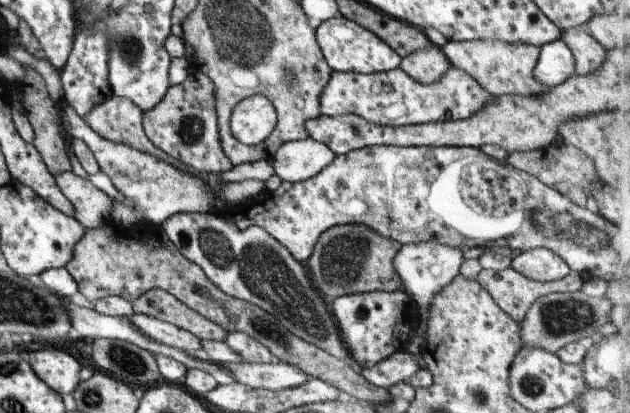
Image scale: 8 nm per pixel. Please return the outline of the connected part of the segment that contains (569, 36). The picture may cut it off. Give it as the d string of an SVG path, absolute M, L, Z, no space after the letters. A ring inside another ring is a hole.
M583 25L563 32L563 41L575 58L575 77L589 75L599 70L606 60L608 50L600 44Z

